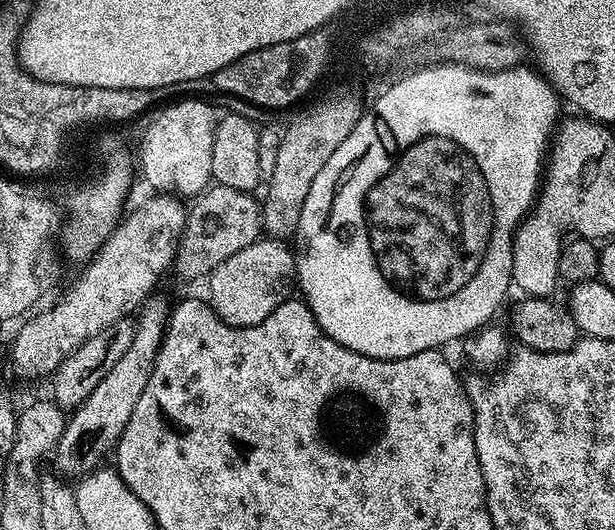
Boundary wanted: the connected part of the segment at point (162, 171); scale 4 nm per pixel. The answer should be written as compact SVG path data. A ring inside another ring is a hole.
M179 99L176 105L167 105L151 122L147 125L147 130L143 133L143 142L139 145L139 161L137 157L137 165L143 168L143 177L152 185L154 192L159 195L174 195L176 198L184 199L183 197L189 197L188 199L195 199L199 197L205 189L212 184L213 178L211 175L211 168L213 167L213 135L215 134L215 122L217 120L217 113L214 108L210 105L206 105L205 102L199 101L203 99Z

